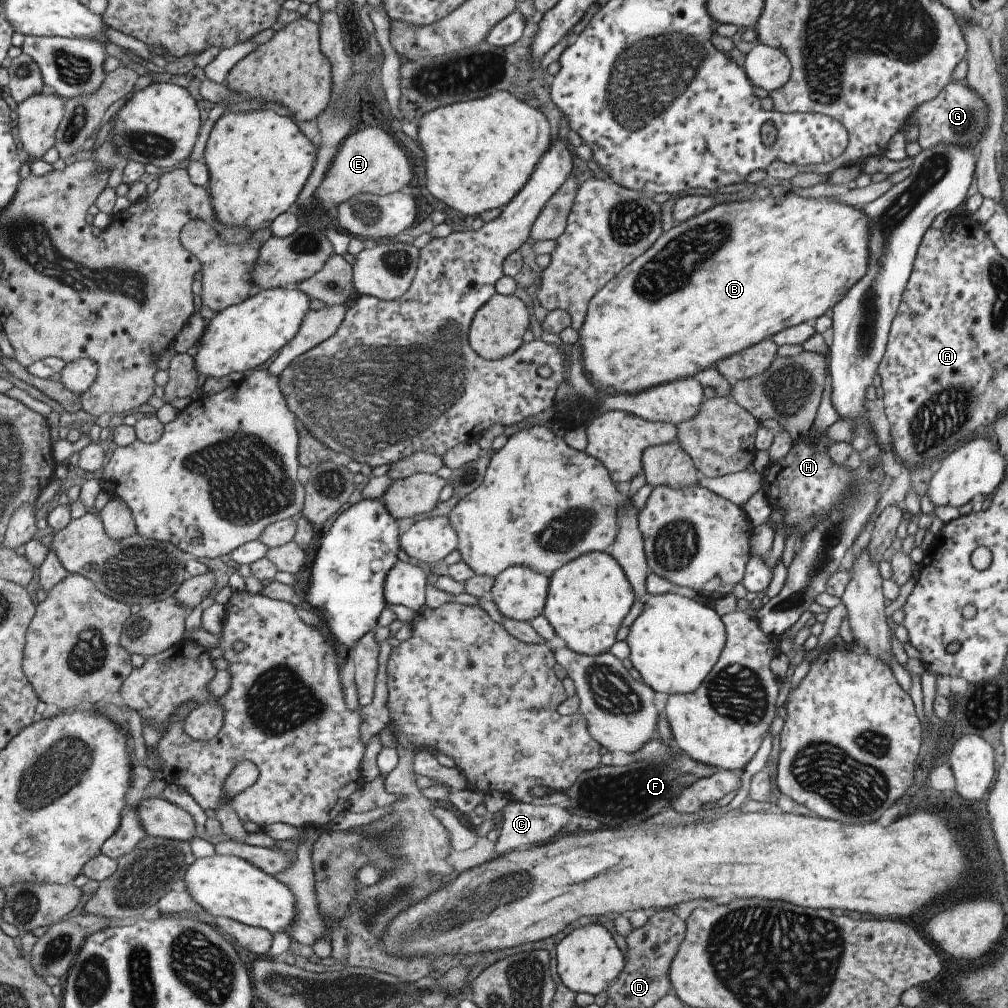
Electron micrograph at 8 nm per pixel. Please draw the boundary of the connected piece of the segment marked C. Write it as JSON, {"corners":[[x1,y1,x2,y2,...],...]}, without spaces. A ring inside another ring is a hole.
{"corners":[[508,802,502,807,499,836,494,842,493,852,488,860,497,858,505,852,523,850,529,846,547,843,560,834,563,824,569,820,569,810,563,810,561,805,532,805,521,802]]}

